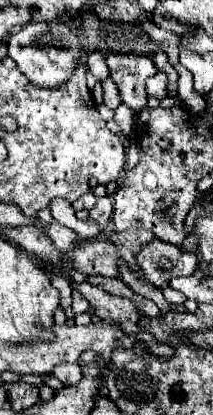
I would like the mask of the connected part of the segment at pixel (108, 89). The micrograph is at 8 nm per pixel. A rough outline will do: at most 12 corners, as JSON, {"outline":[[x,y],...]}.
{"outline":[[108,79],[104,87],[104,105],[116,109],[120,105],[118,87]]}

